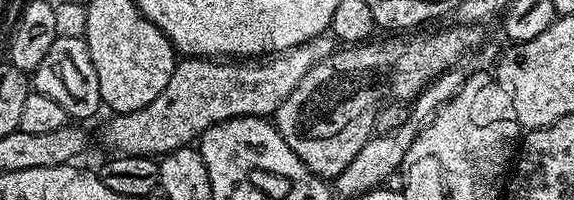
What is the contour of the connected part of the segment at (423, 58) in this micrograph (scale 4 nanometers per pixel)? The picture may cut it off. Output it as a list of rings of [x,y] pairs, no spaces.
[[[453,25],[447,30],[434,30],[431,34],[414,32],[406,37],[391,37],[394,38],[391,42],[371,40],[349,48],[338,48],[323,62],[317,62],[308,72],[308,76],[300,80],[292,96],[288,96],[288,100],[284,100],[284,104],[280,104],[278,109],[276,125],[288,148],[292,148],[292,152],[296,152],[300,160],[304,160],[304,164],[313,174],[327,180],[337,178],[340,172],[344,172],[344,168],[348,168],[348,164],[352,164],[352,160],[356,160],[356,152],[360,152],[360,148],[364,148],[366,141],[374,134],[374,121],[383,104],[389,101],[413,103],[425,86],[429,86],[447,70],[455,69],[459,65],[458,61],[469,50],[474,50],[481,44],[481,25]]]

